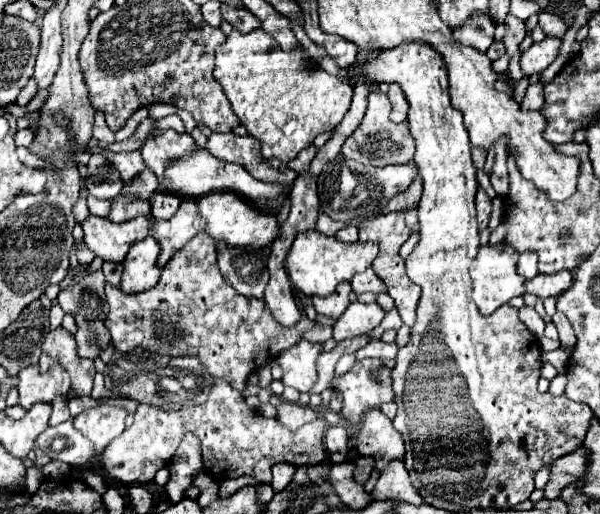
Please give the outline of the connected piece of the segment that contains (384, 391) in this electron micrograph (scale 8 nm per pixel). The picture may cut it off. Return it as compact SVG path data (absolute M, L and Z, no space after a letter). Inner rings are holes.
M380 358L358 360L350 372L332 380L332 388L342 394L342 416L350 424L358 424L366 410L394 398L390 368ZM372 374L378 374L380 382L374 382Z

